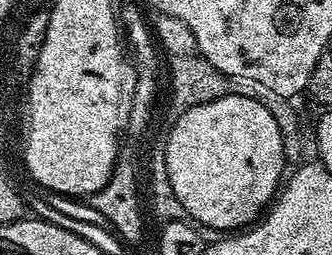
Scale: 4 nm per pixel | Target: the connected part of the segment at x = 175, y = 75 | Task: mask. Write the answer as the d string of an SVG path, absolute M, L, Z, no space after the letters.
M198 54L193 56L173 56L170 57L169 63L171 63L172 113L178 114L198 104L213 102L217 98L225 98L226 96L253 98L257 102L261 102L261 106L265 106L265 110L269 110L269 114L273 114L273 118L283 135L283 150L286 163L291 166L304 163L303 132L299 129L299 116L295 113L294 106L291 105L294 103L288 97L273 94L273 90L269 90L269 86L261 86L261 82L249 82L249 78L237 78L225 74L221 70L217 70L217 66L213 66Z

